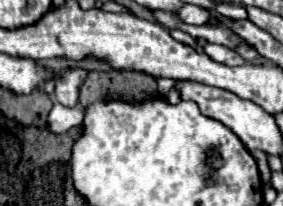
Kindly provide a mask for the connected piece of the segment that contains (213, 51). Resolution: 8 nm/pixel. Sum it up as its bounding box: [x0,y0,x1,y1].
[203,44,245,66]

